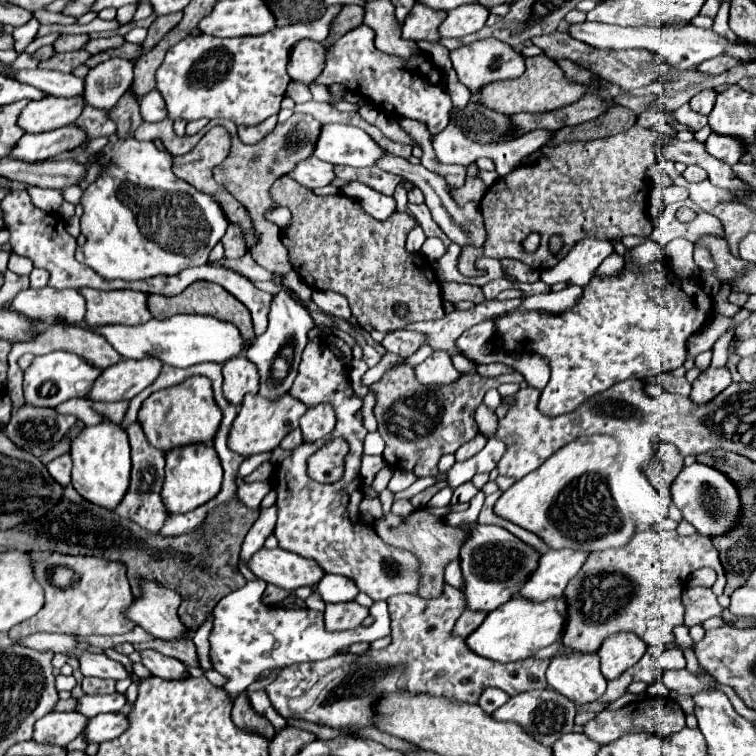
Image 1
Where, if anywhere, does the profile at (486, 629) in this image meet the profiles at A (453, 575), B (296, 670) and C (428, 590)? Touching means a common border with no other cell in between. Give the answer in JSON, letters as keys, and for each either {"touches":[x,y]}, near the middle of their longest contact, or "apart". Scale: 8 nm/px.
{"A":"apart","B":{"touches":[494,659]},"C":"apart"}

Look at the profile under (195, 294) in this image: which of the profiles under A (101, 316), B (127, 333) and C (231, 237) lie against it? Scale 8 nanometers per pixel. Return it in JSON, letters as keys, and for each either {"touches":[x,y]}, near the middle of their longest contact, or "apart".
{"A":{"touches":[148,306]},"B":{"touches":[210,316]},"C":"apart"}

